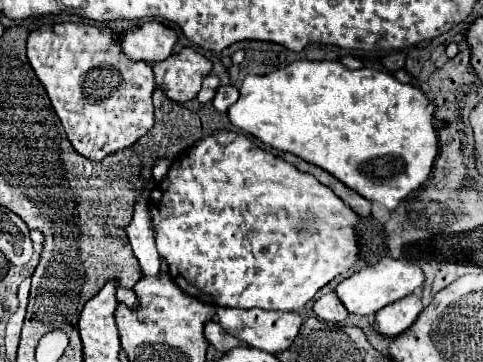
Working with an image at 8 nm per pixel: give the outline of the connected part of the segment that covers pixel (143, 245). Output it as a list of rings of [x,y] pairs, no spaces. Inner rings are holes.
[[[144,188],[142,196],[136,200],[134,220],[126,228],[126,234],[130,238],[134,256],[140,262],[142,274],[156,276],[160,272],[160,254],[156,252],[156,244],[154,244],[152,220],[150,220],[150,210],[148,210],[148,196],[150,196],[150,188]]]

